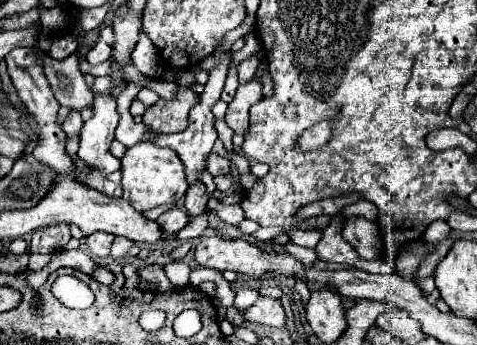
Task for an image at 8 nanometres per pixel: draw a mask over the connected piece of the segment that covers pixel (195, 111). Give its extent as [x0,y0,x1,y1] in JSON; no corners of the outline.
[151,47,229,183]

